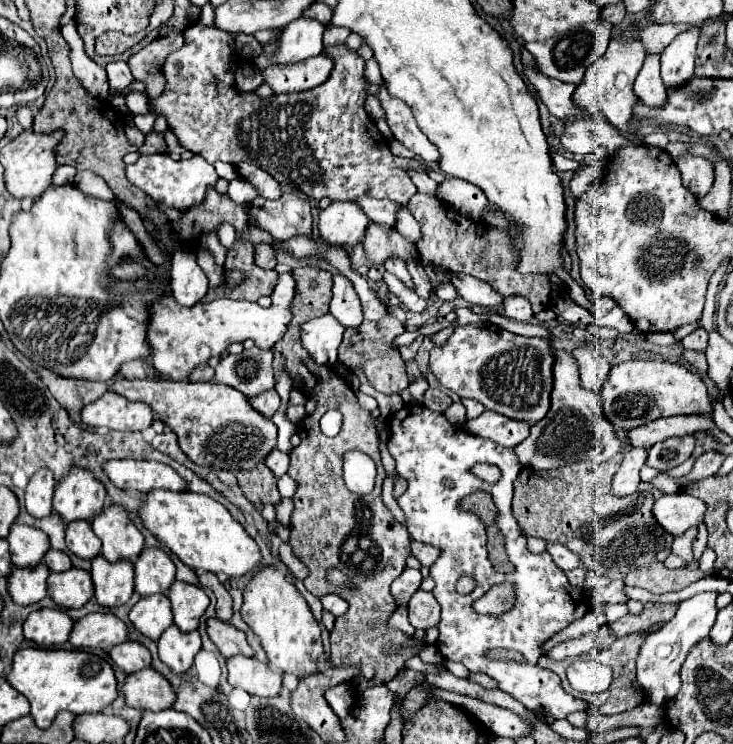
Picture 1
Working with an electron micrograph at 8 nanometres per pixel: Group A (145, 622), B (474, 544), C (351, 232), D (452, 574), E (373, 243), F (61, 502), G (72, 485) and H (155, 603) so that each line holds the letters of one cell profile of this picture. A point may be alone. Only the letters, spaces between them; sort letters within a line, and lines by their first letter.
A H
B D
C
E
F G

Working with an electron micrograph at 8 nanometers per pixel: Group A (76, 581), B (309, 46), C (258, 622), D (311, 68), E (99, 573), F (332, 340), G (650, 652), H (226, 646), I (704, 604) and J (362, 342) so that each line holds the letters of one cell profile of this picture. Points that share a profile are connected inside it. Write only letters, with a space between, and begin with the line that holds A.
A
B
C
D
E
F
G I
H
J

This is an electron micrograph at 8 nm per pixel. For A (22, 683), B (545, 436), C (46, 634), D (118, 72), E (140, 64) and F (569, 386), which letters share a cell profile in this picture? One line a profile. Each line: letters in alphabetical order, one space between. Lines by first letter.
A
B F
C
D
E

